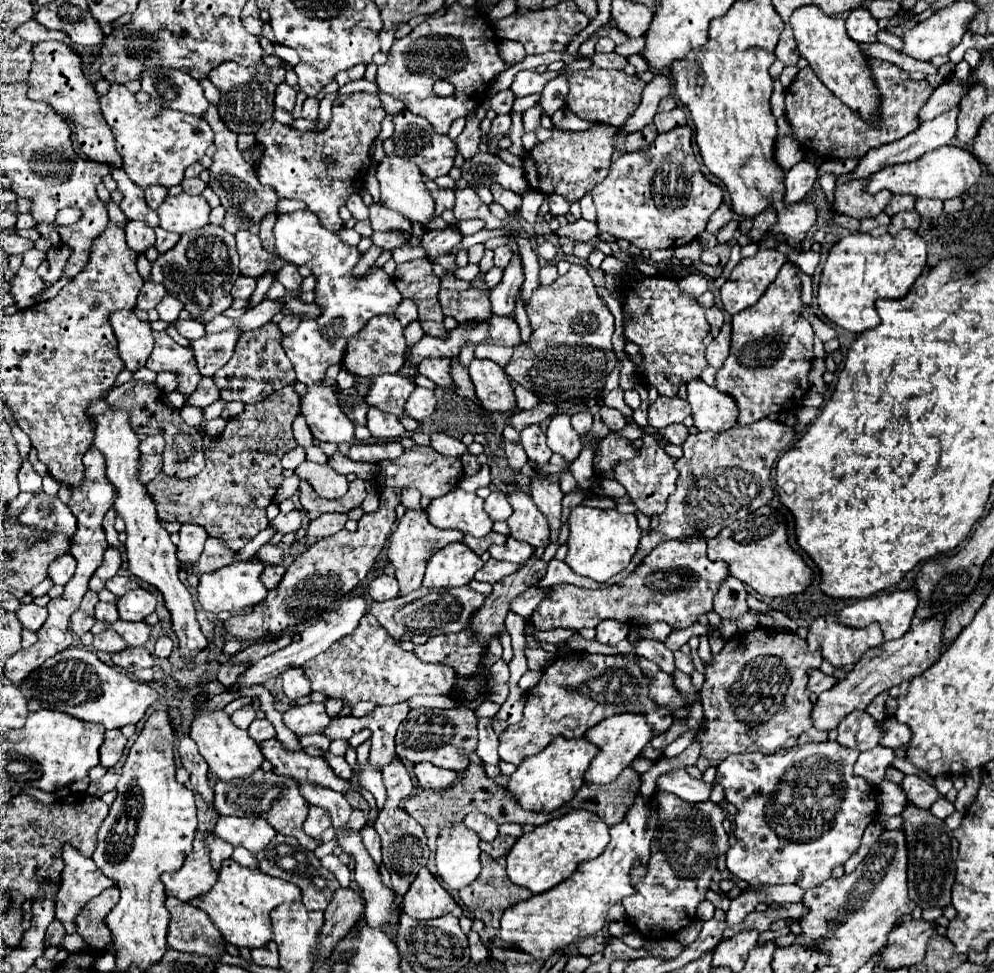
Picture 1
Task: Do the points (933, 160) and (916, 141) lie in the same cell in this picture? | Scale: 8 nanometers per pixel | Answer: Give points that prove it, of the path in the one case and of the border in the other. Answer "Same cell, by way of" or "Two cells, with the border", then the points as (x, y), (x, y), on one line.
Two cells, with the border (870, 178), (874, 173), (881, 171), (888, 165), (911, 163), (916, 161), (916, 159), (920, 159), (928, 151), (949, 144)

